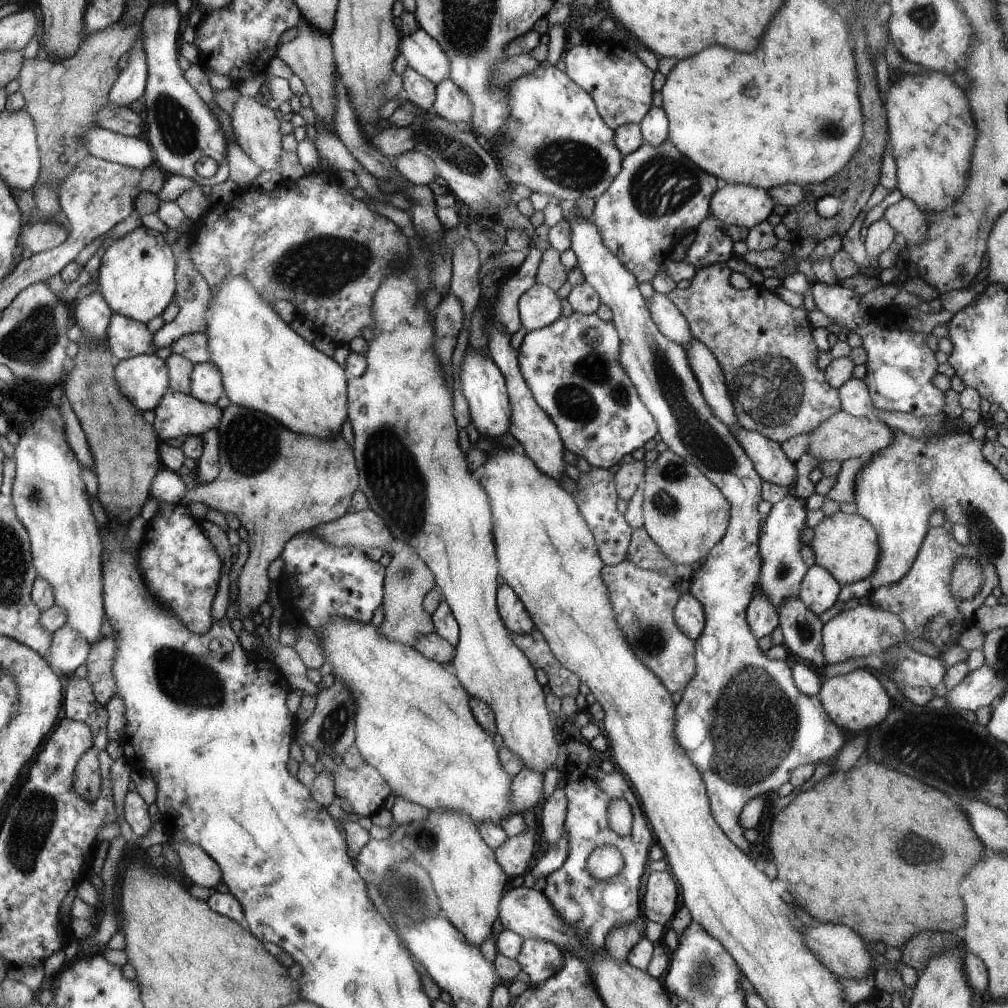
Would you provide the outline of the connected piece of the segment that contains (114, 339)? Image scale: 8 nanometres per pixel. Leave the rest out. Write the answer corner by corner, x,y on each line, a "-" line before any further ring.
113,313
106,330
106,343
117,361
140,355
152,355
158,348
155,334
148,330
147,324
132,318

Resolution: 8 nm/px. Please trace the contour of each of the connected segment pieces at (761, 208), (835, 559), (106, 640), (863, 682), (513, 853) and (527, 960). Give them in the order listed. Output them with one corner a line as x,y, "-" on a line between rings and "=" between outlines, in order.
728,183
724,188
717,189
711,195
709,210
711,216
720,224
745,227
750,230
756,224
760,225
772,212
774,200
767,194
766,190
759,187
=
836,512
826,516
812,530
813,538
808,546
816,555
816,565
830,571
842,586
869,579
874,573
879,561
878,532
860,514
=
105,613
104,622
102,622
102,640
92,644
85,662
87,666
86,679
92,685
94,696
102,706
106,704
110,696
114,696
117,689
112,674
116,646
118,646
116,636
114,636
114,630
112,630
110,620
=
856,669
843,675
834,676
834,678
828,678
823,681
817,697
822,700
823,709
827,711
828,718
831,718
840,730
848,730
854,734
862,733
879,725
887,717
890,712
890,704
892,704
884,686
870,672
870,669
=
534,809
528,810
524,820
527,831
508,837
506,842
495,850
495,857
511,879
526,874
530,870
530,864
532,864
532,858
534,858
534,848
536,848
534,829
538,824
=
524,939
520,956
515,959
532,984
546,982
564,966
563,951
549,940

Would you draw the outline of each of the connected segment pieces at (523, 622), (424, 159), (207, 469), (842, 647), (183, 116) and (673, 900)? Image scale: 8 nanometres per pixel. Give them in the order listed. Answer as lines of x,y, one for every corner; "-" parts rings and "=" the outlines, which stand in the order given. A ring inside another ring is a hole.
503,584
498,592
498,607
500,618
507,625
507,629
514,634
530,634
535,623
528,614
527,607
522,599
512,590
512,587
=
420,151
406,152
392,160
392,164
401,174
402,178
415,185
424,185
434,182
438,177
436,168
432,164
432,158
428,158
426,154
=
215,428
208,430
201,436
204,440
204,448
196,459
197,470
194,472
198,476
198,485
214,482
220,470
217,430
=
871,604
859,605
856,608
842,610
823,624
821,636
825,664
839,665
853,658
866,658
906,641
906,626
895,614
882,610
=
176,3
159,4
150,6
143,19
143,32
145,52
148,66
147,86
144,92
144,108
146,112
143,114
146,126
145,134
147,141
150,143
152,152
154,152
155,163
160,170
164,172
166,177
174,174
178,176
186,176
192,178
198,185
214,186
220,182
224,182
231,176
231,167
228,166
228,142
226,136
220,130
218,120
214,118
214,114
210,112
210,108
204,104
204,100
196,94
196,90
186,82
184,72
178,66
178,30
180,30
180,22
182,16
176,8
-
202,157
210,157
218,162
218,171
210,178
204,178
197,174
195,164
=
652,871
646,881
644,894
644,916
646,921
654,920
668,928
672,916
678,910
678,886
670,872

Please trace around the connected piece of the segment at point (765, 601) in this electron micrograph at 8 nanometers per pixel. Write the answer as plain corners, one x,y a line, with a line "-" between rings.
757,592
747,611
748,626
760,638
769,636
779,625
778,607
769,599
768,595

